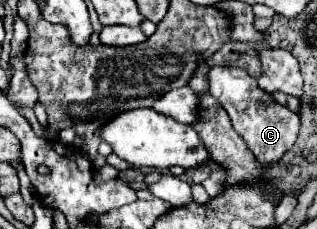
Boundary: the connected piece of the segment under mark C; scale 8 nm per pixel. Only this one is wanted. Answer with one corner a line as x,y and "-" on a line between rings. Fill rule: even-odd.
211,68
209,70
209,86
211,96
215,96
225,112
229,114
237,134
251,146
251,152
261,158
261,162
279,162
285,152
291,150
299,136
299,116
289,108
277,104
271,94
263,92
257,86
257,80
251,78
243,68

